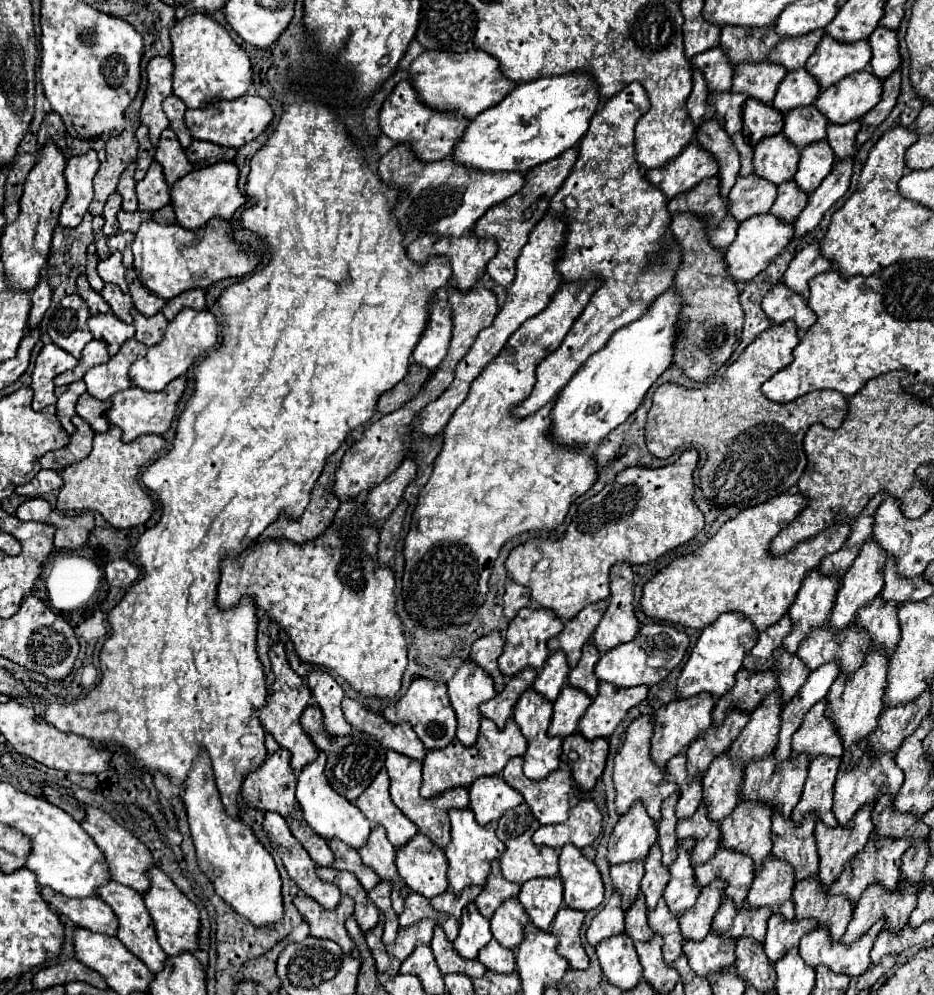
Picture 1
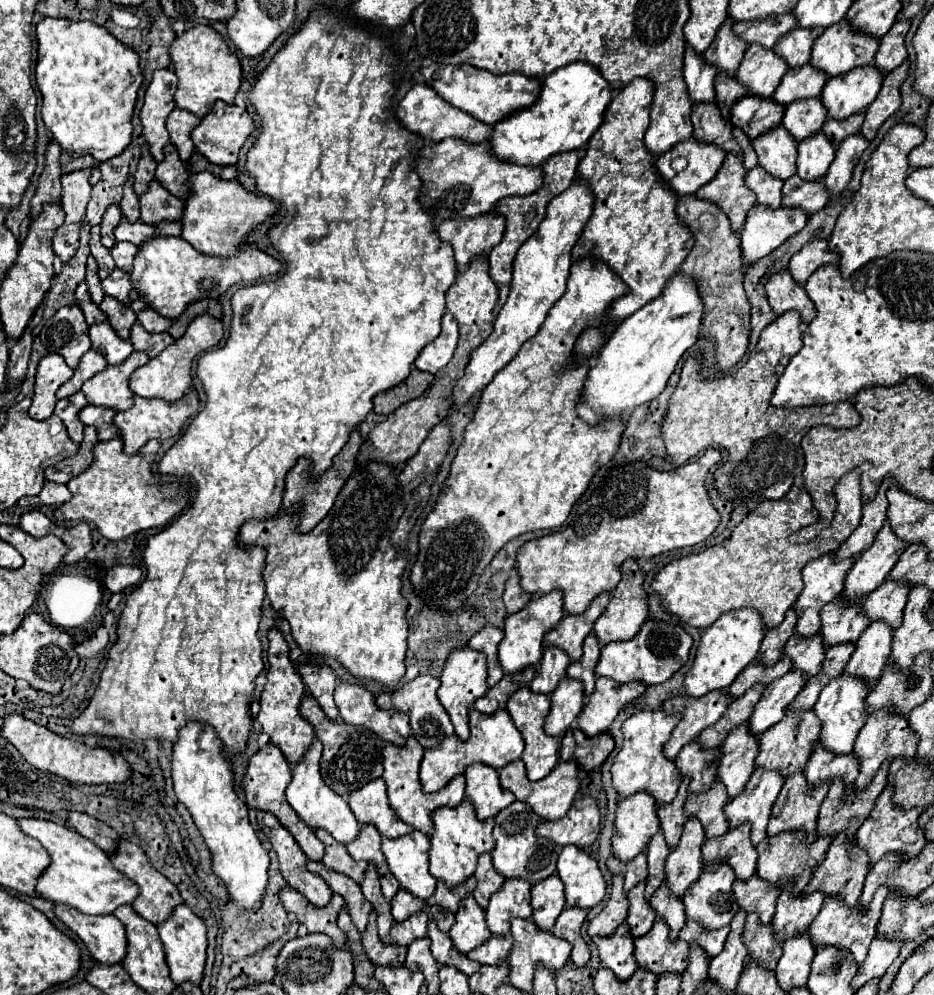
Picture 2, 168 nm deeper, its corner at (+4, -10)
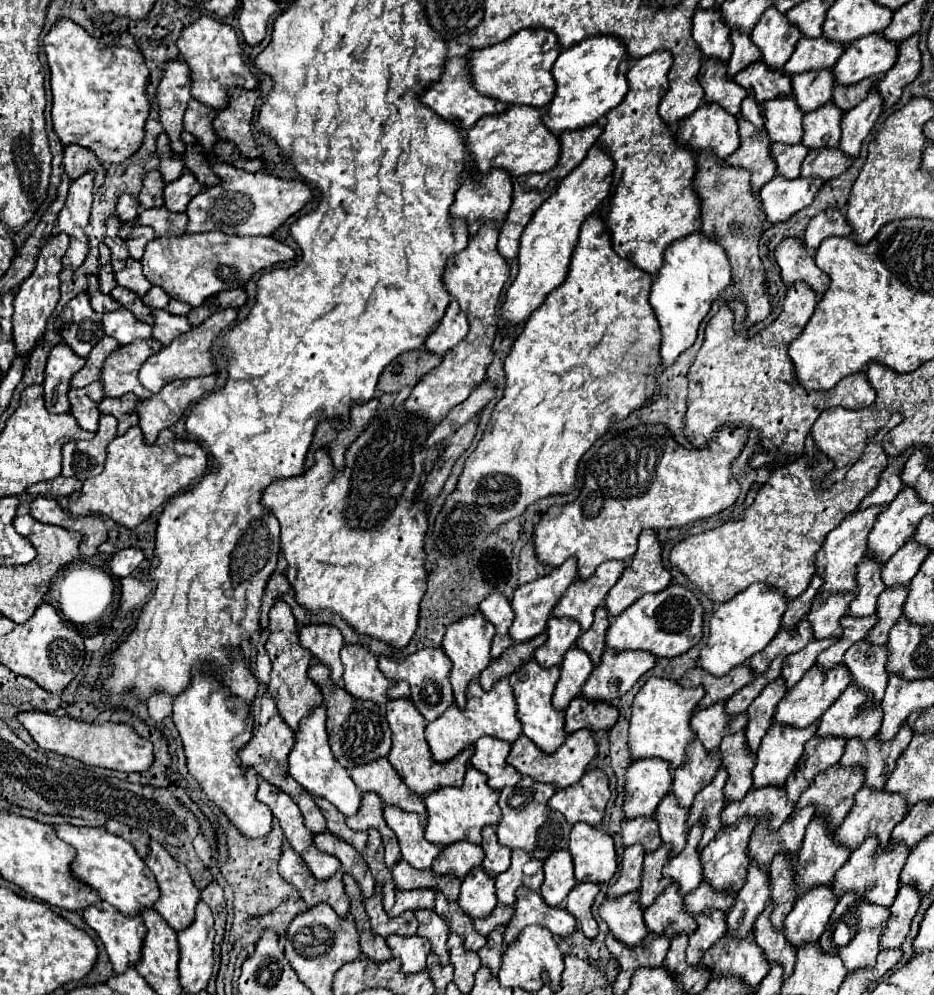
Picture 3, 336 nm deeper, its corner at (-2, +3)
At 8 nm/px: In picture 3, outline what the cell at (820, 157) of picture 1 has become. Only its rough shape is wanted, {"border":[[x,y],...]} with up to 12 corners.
{"border":[[834,103],[804,115],[808,149],[838,147],[842,111]]}

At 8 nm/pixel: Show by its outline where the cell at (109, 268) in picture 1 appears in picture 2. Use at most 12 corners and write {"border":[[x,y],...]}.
{"border":[[116,268],[102,290],[108,296],[128,302],[132,290],[130,276]]}

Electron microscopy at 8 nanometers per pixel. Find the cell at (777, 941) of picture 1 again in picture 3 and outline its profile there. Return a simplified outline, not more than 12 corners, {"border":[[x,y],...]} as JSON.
{"border":[[812,819],[794,865],[796,895],[832,885],[850,851]]}

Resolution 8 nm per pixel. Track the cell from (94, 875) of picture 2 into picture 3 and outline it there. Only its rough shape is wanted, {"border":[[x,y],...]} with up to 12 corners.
{"border":[[54,825],[72,875],[120,913],[160,897],[154,873],[104,827]]}

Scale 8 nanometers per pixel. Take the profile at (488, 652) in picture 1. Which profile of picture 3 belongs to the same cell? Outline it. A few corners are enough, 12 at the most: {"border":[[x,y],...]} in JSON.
{"border":[[492,593],[480,603],[480,613],[496,627],[492,659],[498,659],[512,639],[510,601]]}

